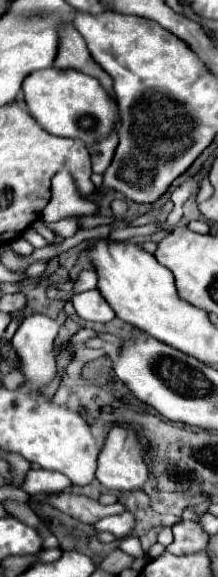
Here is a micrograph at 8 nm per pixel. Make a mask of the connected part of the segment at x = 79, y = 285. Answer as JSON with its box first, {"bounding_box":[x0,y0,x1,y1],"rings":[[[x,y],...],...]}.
{"bounding_box":[76,268,98,292],"rings":[[[94,268],[82,270],[76,278],[76,292],[84,292],[84,290],[94,290],[98,284],[98,274]]]}

